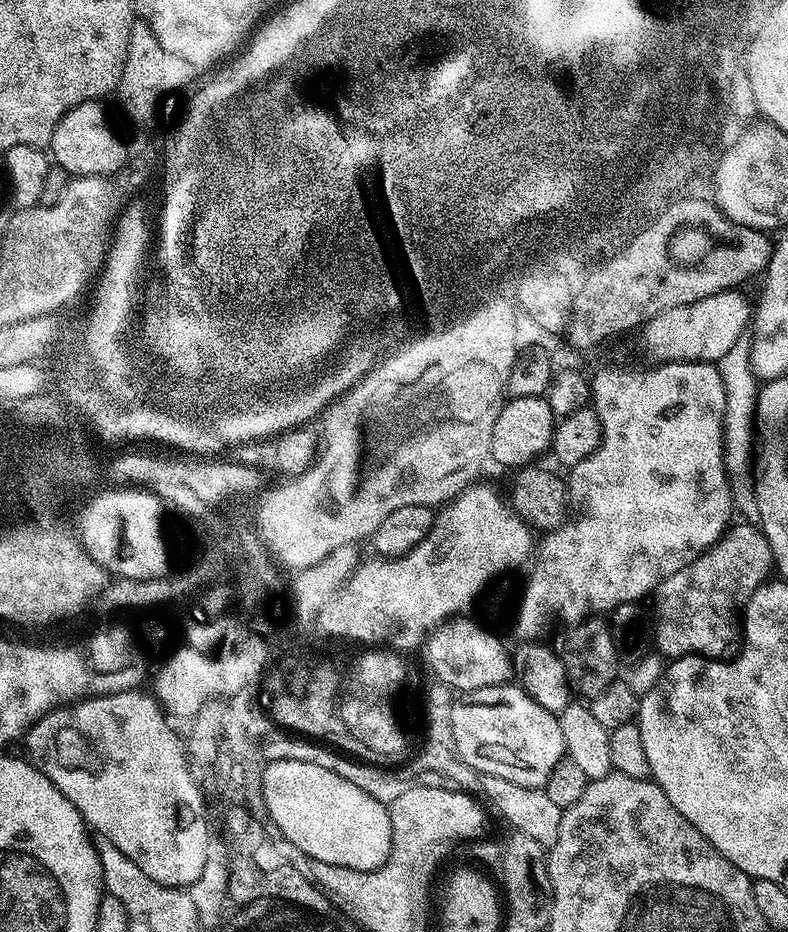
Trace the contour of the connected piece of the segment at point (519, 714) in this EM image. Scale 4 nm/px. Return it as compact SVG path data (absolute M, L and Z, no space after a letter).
M515 683L499 684L498 686L486 686L479 688L473 692L463 693L455 701L453 706L453 722L454 722L454 742L457 746L457 754L460 755L460 761L472 768L476 774L494 774L498 778L506 778L506 782L518 782L518 786L530 786L531 788L543 788L546 778L550 778L550 770L554 770L554 766L558 766L560 760L565 759L566 753L564 743L562 742L562 726L557 713L550 710L542 710L542 706L538 706L538 702L534 702L534 698L530 698L525 694L523 688Z

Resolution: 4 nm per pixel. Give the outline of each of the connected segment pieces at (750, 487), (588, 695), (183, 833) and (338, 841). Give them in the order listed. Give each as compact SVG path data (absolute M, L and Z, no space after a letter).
M737 346L724 355L718 362L720 378L724 383L724 415L722 417L722 435L724 437L724 470L728 477L728 490L732 498L732 507L740 512L745 521L759 525L758 502L756 501L756 481L754 479L754 432L756 427L756 393L758 379L753 375L748 362L748 351Z
M589 618L581 620L579 624L561 627L550 640L550 647L554 654L558 654L562 667L566 669L568 685L577 697L588 702L606 691L618 678L619 672L616 671L621 671L622 668L616 636L608 629L608 624L604 620L606 619Z
M133 690L119 692L113 696L94 696L63 708L54 708L28 729L22 744L28 747L27 759L35 764L42 775L50 778L52 785L80 811L85 825L93 833L105 836L107 840L114 842L114 846L118 846L118 850L122 850L122 854L126 854L126 858L130 858L130 862L134 862L134 866L138 866L138 870L142 870L142 874L146 874L146 878L150 878L162 886L187 889L202 874L202 866L206 862L206 846L210 843L210 828L208 832L210 820L206 815L204 799L200 797L198 786L194 786L194 778L190 778L188 762L184 759L184 745L181 737L178 738L172 733L172 728L168 725L167 718L163 716L165 713L161 707L140 693L141 691Z
M273 760L265 763L260 785L269 821L275 828L282 830L284 837L300 852L317 859L318 862L358 871L372 872L386 862L392 849L392 827L383 799L370 795L352 782L346 782L344 778L338 778L338 774L331 773L330 770L322 770L322 766L293 760Z

